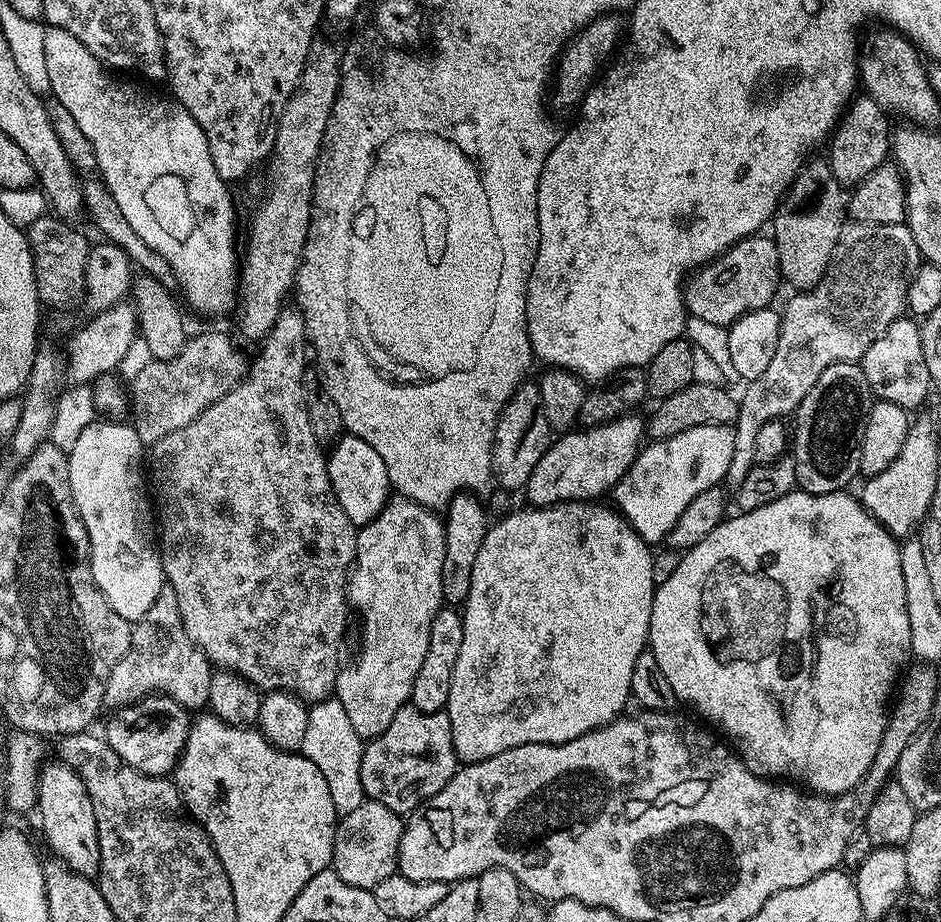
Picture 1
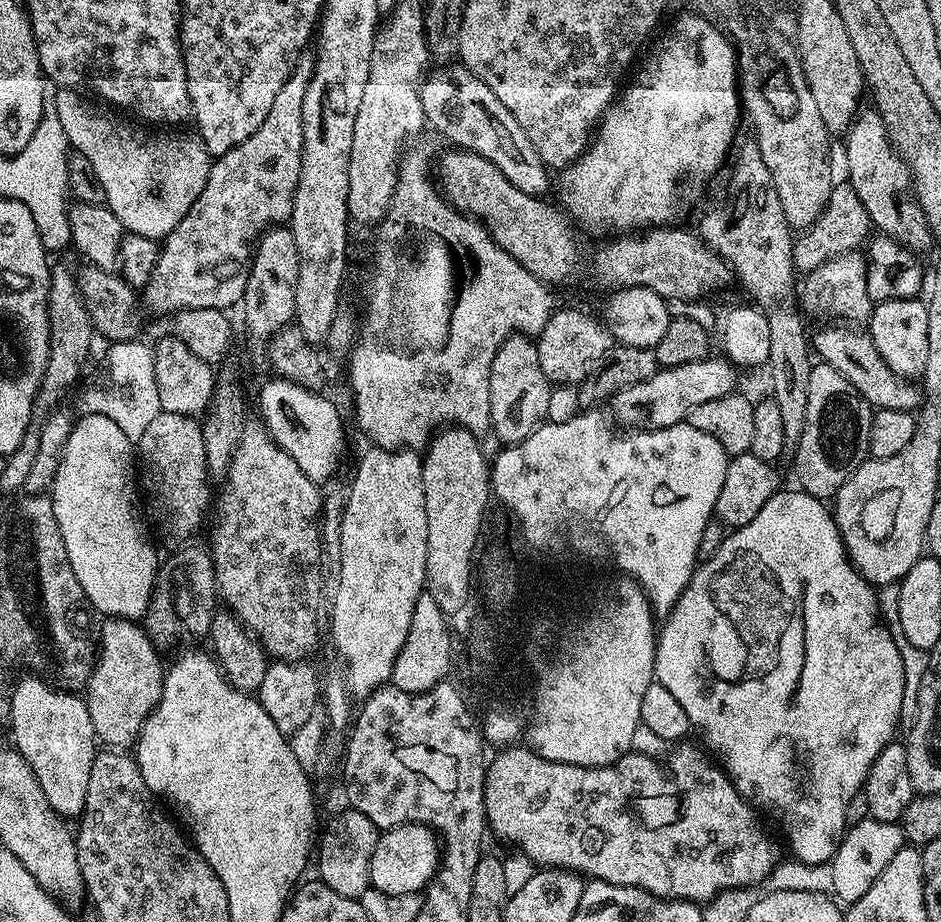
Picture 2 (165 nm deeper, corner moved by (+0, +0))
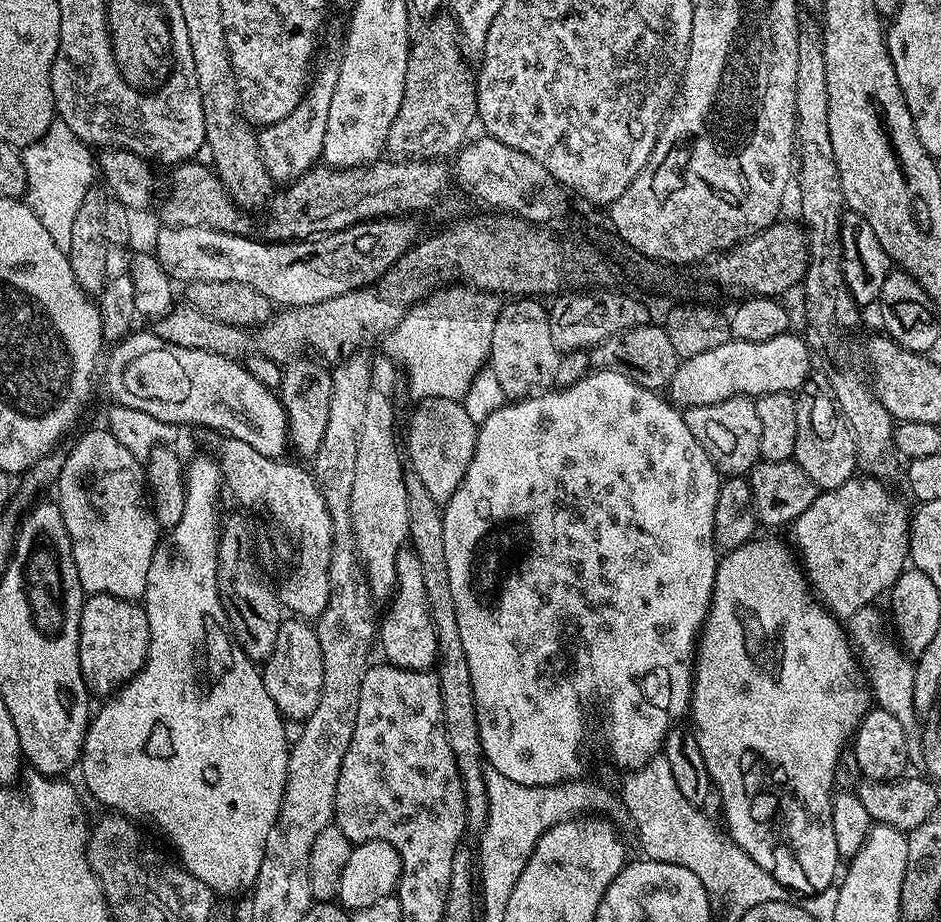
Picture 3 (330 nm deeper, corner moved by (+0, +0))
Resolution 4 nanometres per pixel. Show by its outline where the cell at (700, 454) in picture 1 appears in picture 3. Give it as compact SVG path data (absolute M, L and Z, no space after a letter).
M592 370L589 373L589 376L574 381L569 388L564 388L561 392L544 390L522 400L504 403L500 409L495 410L484 422L479 424L477 446L474 447L473 460L469 464L465 480L460 489L443 507L446 570L450 574L450 590L454 593L454 610L458 614L458 634L462 637L462 650L466 650L466 662L470 662L470 677L477 708L477 726L480 731L483 759L494 770L498 770L511 781L520 782L525 786L540 787L564 784L567 780L577 779L583 773L580 772L584 768L584 760L580 757L580 751L584 748L584 715L587 714L588 707L595 700L604 704L604 712L608 715L608 748L612 751L612 760L618 767L624 768L623 770L641 768L647 760L652 759L661 751L669 730L677 727L683 721L680 720L683 716L685 719L692 702L692 673L696 663L696 646L700 639L700 629L704 627L704 620L708 617L712 601L712 587L716 577L718 553L712 535L714 534L714 506L718 502L718 490L722 476L716 471L710 454L706 454L706 450L702 450L698 438L694 438L694 434L690 434L690 426L686 426L683 411L665 399L659 391L638 386L634 382L630 382L630 378L622 378L622 374L599 370Z

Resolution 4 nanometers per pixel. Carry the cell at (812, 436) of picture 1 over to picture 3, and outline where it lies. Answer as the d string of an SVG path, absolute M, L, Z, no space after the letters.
M808 386L796 396L798 410L798 438L795 461L810 474L817 489L827 490L842 486L857 475L854 434L844 420L835 398L827 387Z

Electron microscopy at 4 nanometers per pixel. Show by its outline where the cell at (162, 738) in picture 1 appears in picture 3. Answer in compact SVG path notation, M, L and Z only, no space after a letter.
M110 592L89 595L80 611L78 638L80 673L89 693L93 697L108 698L129 684L146 662L151 637L149 613L137 601L114 598Z

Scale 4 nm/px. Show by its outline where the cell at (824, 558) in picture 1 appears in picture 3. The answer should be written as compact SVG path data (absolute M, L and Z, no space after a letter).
M760 539L749 540L738 550L727 553L716 565L710 610L704 620L704 627L700 629L700 639L696 646L696 663L692 673L690 727L696 734L702 758L706 758L706 770L718 796L720 792L724 820L728 823L727 835L732 843L739 846L746 854L750 854L750 858L761 864L778 883L786 886L789 893L811 894L833 887L837 879L836 867L839 864L841 867L842 864L842 858L838 854L838 842L834 842L832 821L835 768L839 766L840 756L855 737L860 719L870 710L870 692L866 687L865 673L858 663L857 653L850 643L845 625L810 591L803 567L798 563L797 553L789 545L788 549L780 540Z

